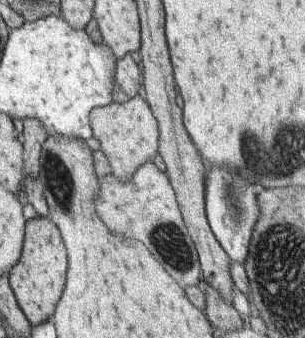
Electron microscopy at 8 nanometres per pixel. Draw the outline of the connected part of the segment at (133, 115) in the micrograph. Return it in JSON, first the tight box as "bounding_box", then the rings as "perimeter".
{"bounding_box":[89,95,159,181],"perimeter":[[[139,95],[125,103],[115,102],[105,107],[95,107],[89,113],[89,123],[93,129],[93,137],[99,141],[99,147],[119,181],[131,177],[137,167],[153,162],[159,154],[159,123],[149,104]]]}

